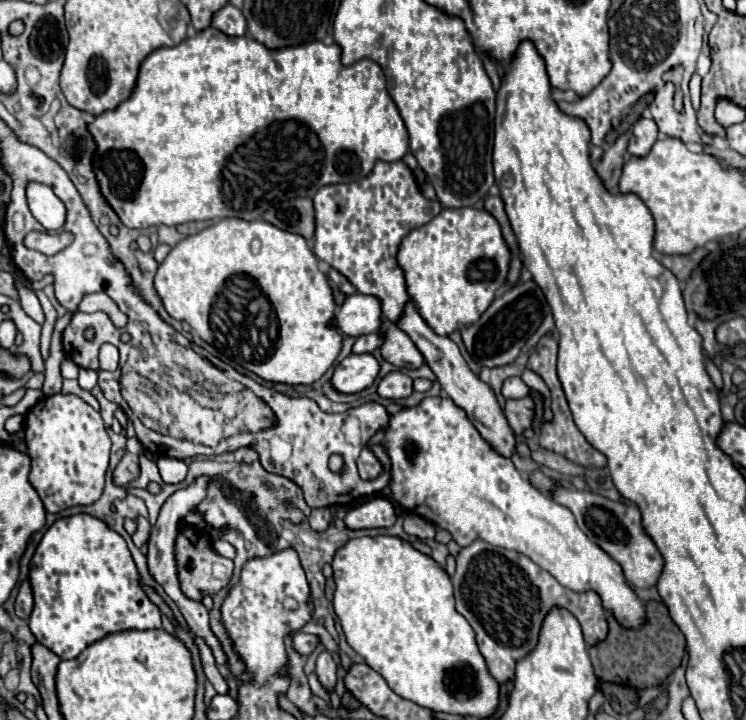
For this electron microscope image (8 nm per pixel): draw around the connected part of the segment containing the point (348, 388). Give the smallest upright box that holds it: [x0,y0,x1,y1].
[331,354,379,394]

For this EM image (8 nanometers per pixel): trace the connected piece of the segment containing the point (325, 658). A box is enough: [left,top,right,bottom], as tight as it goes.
[315,652,337,692]

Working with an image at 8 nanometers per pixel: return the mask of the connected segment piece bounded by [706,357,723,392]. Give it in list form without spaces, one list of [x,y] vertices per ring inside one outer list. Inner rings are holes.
[[[706,358],[706,370],[715,384],[715,388],[721,392],[723,390],[723,380],[719,368],[713,363],[710,358]]]

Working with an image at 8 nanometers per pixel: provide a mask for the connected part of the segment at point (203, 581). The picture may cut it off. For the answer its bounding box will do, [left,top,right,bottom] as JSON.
[175,528,233,600]

